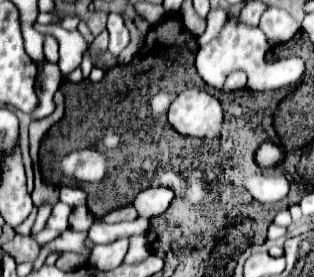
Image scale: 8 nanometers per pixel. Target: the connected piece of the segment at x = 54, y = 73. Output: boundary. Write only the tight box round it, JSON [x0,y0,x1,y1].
[32,62,62,120]

